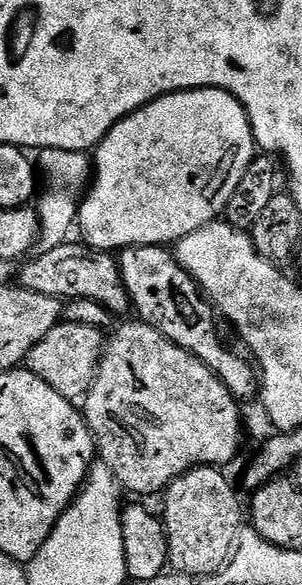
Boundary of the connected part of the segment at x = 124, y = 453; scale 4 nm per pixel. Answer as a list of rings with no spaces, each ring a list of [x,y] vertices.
[[[132,320],[132,325],[123,325],[115,334],[110,334],[103,350],[103,356],[99,363],[99,371],[95,374],[95,381],[91,384],[85,400],[81,405],[81,412],[87,419],[87,426],[95,437],[95,448],[98,460],[104,461],[113,471],[113,475],[124,490],[131,493],[156,493],[162,494],[172,481],[188,473],[190,469],[200,467],[227,467],[231,460],[239,453],[239,444],[243,441],[243,421],[239,418],[240,402],[235,400],[235,396],[221,383],[221,379],[205,363],[201,363],[189,351],[185,351],[179,345],[174,345],[161,331],[157,331],[151,325],[146,325],[143,321]]]

